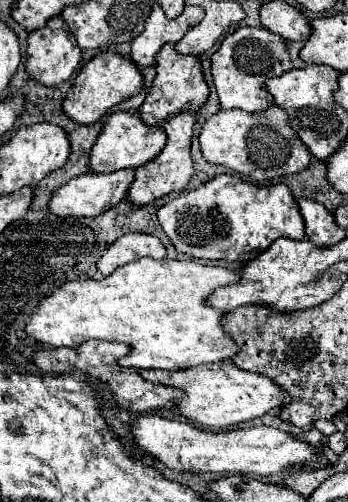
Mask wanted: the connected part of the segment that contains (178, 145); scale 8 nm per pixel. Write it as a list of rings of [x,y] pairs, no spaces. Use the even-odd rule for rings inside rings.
[[[176,114],[168,122],[164,122],[164,130],[168,134],[168,144],[164,146],[164,150],[154,160],[136,168],[136,178],[128,190],[130,202],[150,204],[152,200],[162,198],[170,192],[186,190],[186,186],[194,174],[194,164],[192,164],[192,156],[190,156],[194,124],[196,124],[196,114]]]

